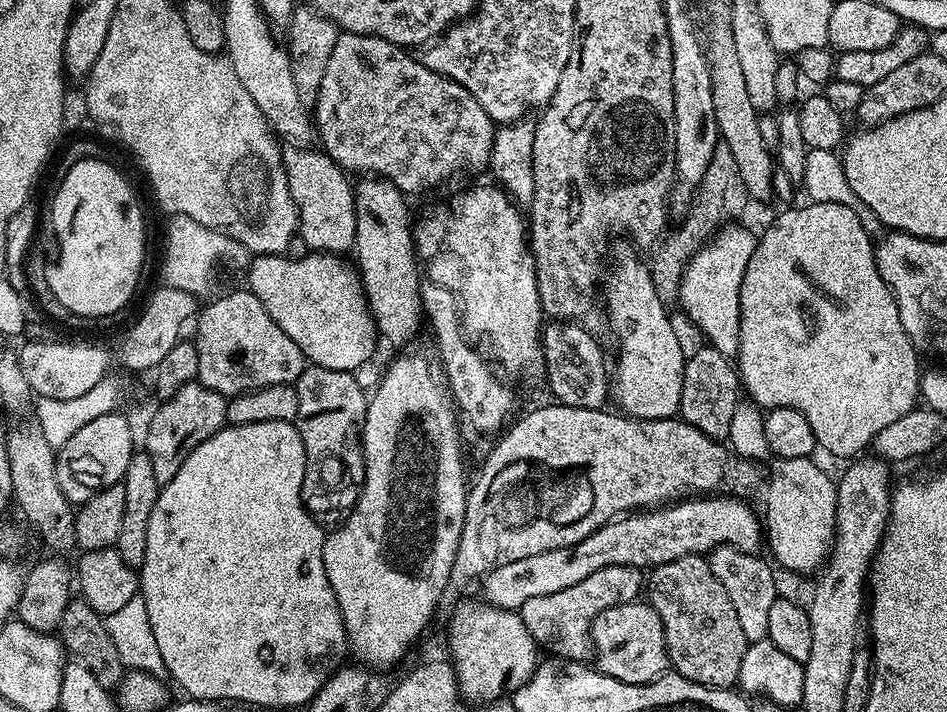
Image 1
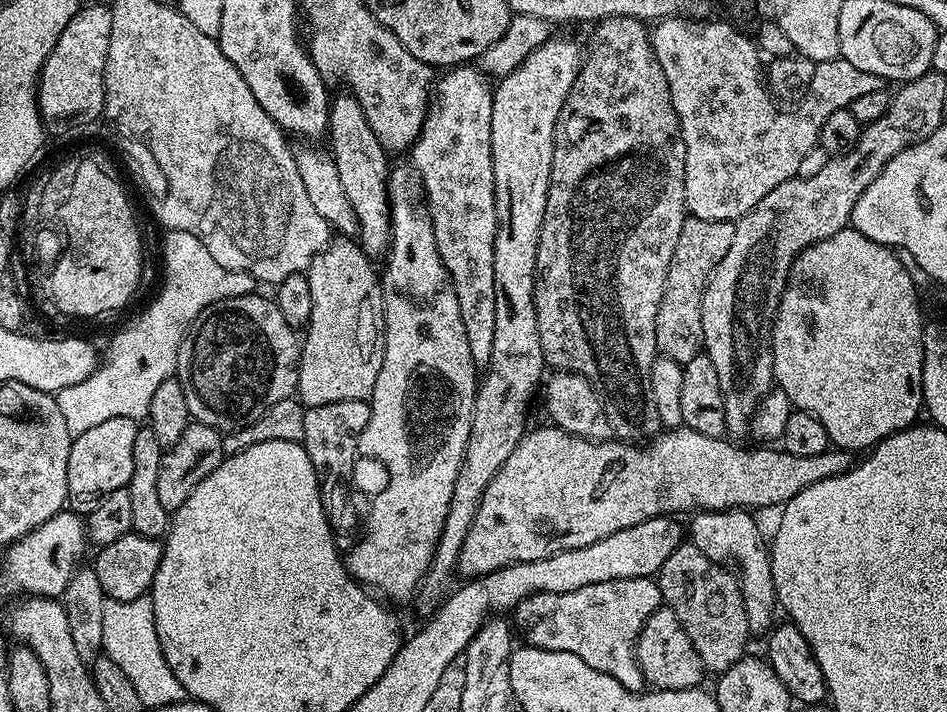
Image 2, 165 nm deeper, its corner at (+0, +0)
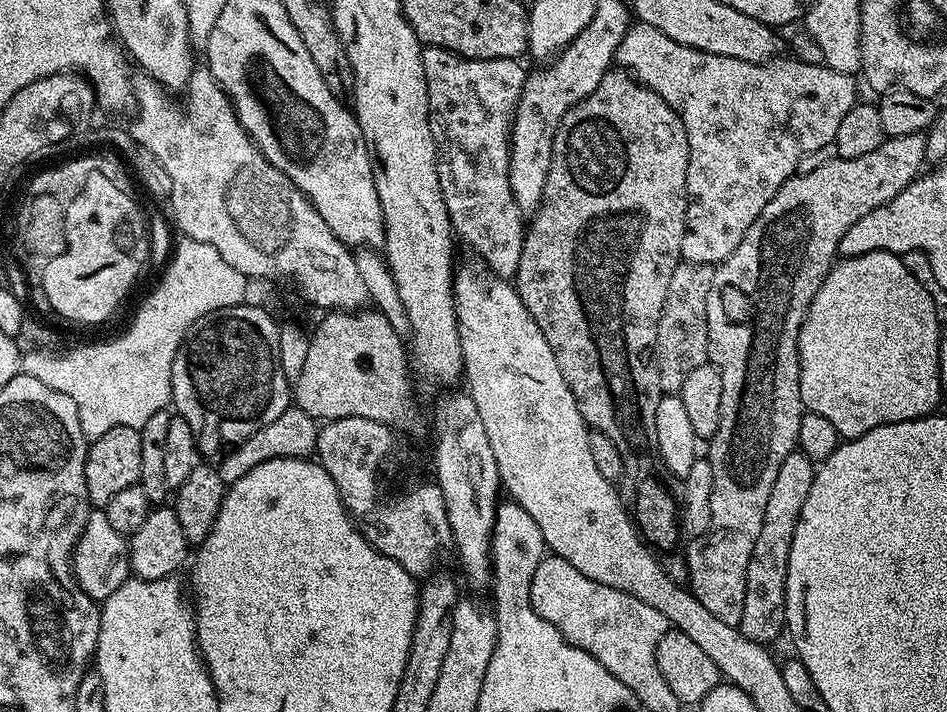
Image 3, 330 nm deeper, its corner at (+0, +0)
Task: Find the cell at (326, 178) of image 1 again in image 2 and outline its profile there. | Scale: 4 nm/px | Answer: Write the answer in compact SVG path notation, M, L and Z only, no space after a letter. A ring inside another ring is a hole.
M336 238L329 242L310 262L307 270L307 278L310 286L310 297L313 302L313 310L306 325L305 336L302 336L300 346L300 369L298 370L298 382L296 392L301 404L308 408L314 406L326 406L330 402L350 402L351 400L368 400L374 390L374 382L378 382L378 370L382 370L382 358L384 357L384 295L380 289L381 277L378 275L373 261L360 249L359 243L352 238Z

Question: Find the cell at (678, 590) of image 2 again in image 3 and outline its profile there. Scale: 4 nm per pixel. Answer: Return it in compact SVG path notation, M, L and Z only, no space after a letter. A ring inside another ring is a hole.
M923 132L918 134L906 134L905 136L890 136L884 143L878 146L878 150L870 150L870 154L862 154L862 158L850 158L842 160L833 158L828 160L822 166L818 166L809 172L801 171L799 174L791 176L790 179L766 202L766 210L758 214L758 218L746 230L742 242L730 254L723 264L715 269L713 274L713 285L710 286L710 294L706 298L706 326L708 327L708 359L720 369L722 374L722 414L720 415L720 425L718 430L710 438L712 449L706 452L707 460L712 463L714 470L714 486L710 496L710 510L712 514L712 525L708 531L695 537L688 548L686 563L688 565L687 587L696 595L698 602L727 624L739 625L742 618L742 608L746 602L746 566L750 566L750 554L754 554L754 542L758 542L758 534L762 534L762 518L766 518L766 502L770 502L770 489L774 487L774 478L778 478L778 466L786 462L790 453L797 451L798 445L798 426L800 418L804 415L806 409L800 400L800 351L798 350L798 334L804 321L804 315L808 313L810 302L814 298L816 291L822 286L822 282L828 276L828 271L832 269L834 261L837 259L842 242L842 234L850 230L870 210L878 210L890 198L897 196L906 186L910 186L917 176L921 175L922 169L926 164L926 148L928 146L928 137Z

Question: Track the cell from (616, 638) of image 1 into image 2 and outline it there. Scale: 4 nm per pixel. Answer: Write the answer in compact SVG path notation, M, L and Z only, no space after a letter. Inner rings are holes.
M666 606L654 610L642 626L636 640L636 664L642 670L645 685L656 690L698 688L702 684L700 679L706 676L702 658L698 658L698 650L694 650L694 642L690 642L690 634L686 634L682 622L678 622L678 614Z

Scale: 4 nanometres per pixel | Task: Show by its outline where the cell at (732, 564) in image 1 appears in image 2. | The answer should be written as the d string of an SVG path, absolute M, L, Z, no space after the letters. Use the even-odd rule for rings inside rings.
M725 508L722 512L697 511L691 517L690 543L715 564L731 566L738 573L742 606L746 606L749 633L767 633L777 619L778 601L772 577L772 557L766 536L760 533L751 511L743 508ZM733 564L733 565L732 565ZM736 568L737 569L736 569ZM740 571L740 572L739 572ZM773 619L773 620L772 620Z

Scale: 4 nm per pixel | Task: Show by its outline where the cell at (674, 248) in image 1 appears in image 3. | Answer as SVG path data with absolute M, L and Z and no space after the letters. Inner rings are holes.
M681 262L675 268L669 289L666 290L666 301L659 315L658 334L653 348L659 366L660 391L665 395L679 395L687 375L709 361L706 298L713 285L714 272L713 265Z

